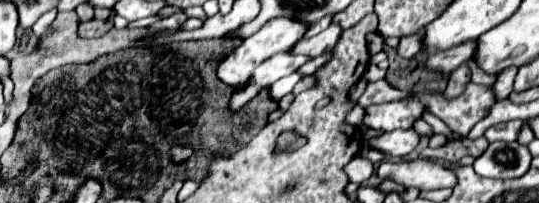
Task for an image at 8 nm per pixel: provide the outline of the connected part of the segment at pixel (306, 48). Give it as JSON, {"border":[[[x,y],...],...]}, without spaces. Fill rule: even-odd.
{"border":[[[329,25],[319,35],[311,37],[311,39],[301,39],[299,43],[295,43],[291,51],[293,51],[293,55],[309,55],[309,59],[315,59],[315,57],[331,51],[335,47],[339,35],[341,35],[341,27]]]}

